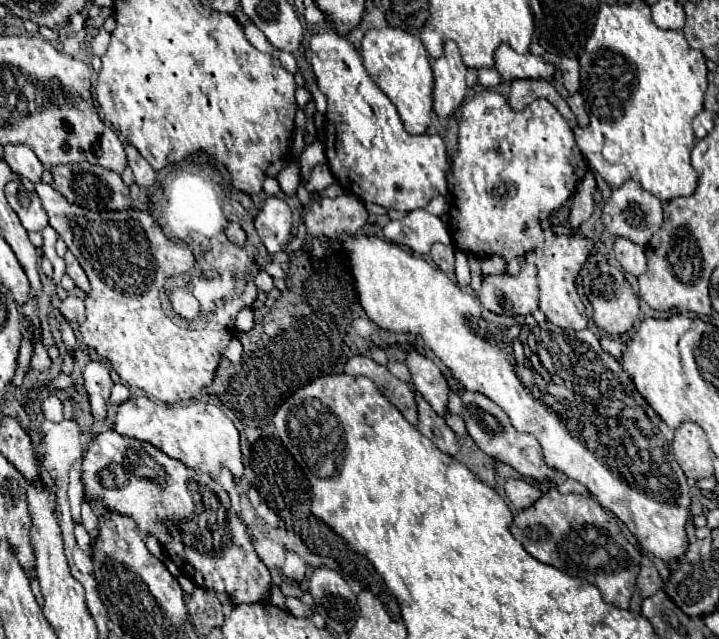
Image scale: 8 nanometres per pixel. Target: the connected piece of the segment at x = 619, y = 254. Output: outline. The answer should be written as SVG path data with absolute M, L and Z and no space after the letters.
M616 238L614 256L626 272L630 272L634 276L642 276L646 272L646 256L644 256L642 246L638 246L626 238Z

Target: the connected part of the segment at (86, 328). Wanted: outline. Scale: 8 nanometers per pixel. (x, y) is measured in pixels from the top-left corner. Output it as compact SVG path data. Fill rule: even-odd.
M6 144L6 146L4 146L4 160L6 160L6 164L8 164L16 174L20 174L20 176L28 178L30 182L34 182L36 192L38 192L38 196L40 196L40 200L42 200L42 206L44 206L46 214L50 216L50 226L52 226L52 228L60 234L60 238L66 242L68 250L76 256L76 260L80 262L80 266L84 268L84 272L86 272L86 276L88 276L88 280L90 280L90 292L86 294L86 320L80 324L80 338L82 338L82 342L84 342L88 348L94 348L100 358L106 358L106 360L112 364L112 368L118 372L118 376L122 378L122 382L130 384L130 386L136 386L136 388L142 388L148 396L152 396L152 398L156 398L156 400L162 400L162 402L172 404L172 402L180 402L180 400L198 398L200 394L204 394L204 388L212 382L214 372L216 372L216 368L218 368L218 362L220 362L220 358L222 358L222 354L224 354L228 342L236 336L236 314L238 314L238 310L244 308L244 306L252 306L252 302L256 300L256 286L250 282L240 298L233 297L233 299L226 299L218 296L219 303L216 306L216 294L215 300L213 300L214 296L211 295L211 289L208 289L208 280L203 283L194 283L194 275L192 275L192 281L195 286L194 288L192 287L192 296L194 296L194 298L198 300L198 304L200 304L200 314L192 320L192 326L180 328L180 326L176 326L176 324L162 312L162 306L158 304L158 292L160 292L160 288L164 286L164 282L166 282L172 274L184 274L184 272L192 270L192 266L194 266L194 254L190 252L190 248L188 248L184 242L174 242L174 240L170 240L170 238L162 232L162 228L158 226L158 222L156 222L146 210L132 210L132 208L128 208L128 210L122 210L122 212L92 212L92 210L84 210L84 208L80 208L80 206L76 206L76 204L66 202L66 198L64 198L60 192L56 192L50 184L44 184L44 182L40 180L40 176L42 176L42 172L44 172L44 166L42 166L42 162L38 160L38 156L36 156L28 146L22 146L22 144Z

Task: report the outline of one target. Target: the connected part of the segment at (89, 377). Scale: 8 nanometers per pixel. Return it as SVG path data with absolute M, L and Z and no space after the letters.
M92 360L84 370L84 390L92 404L92 416L96 422L106 420L106 402L110 398L110 388L112 388L112 380L108 368Z

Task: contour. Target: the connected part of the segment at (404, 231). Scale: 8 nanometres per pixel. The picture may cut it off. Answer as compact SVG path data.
M414 210L402 220L390 220L384 226L384 236L390 242L412 248L416 254L428 254L434 242L450 244L450 232L440 216L428 214L426 210Z

